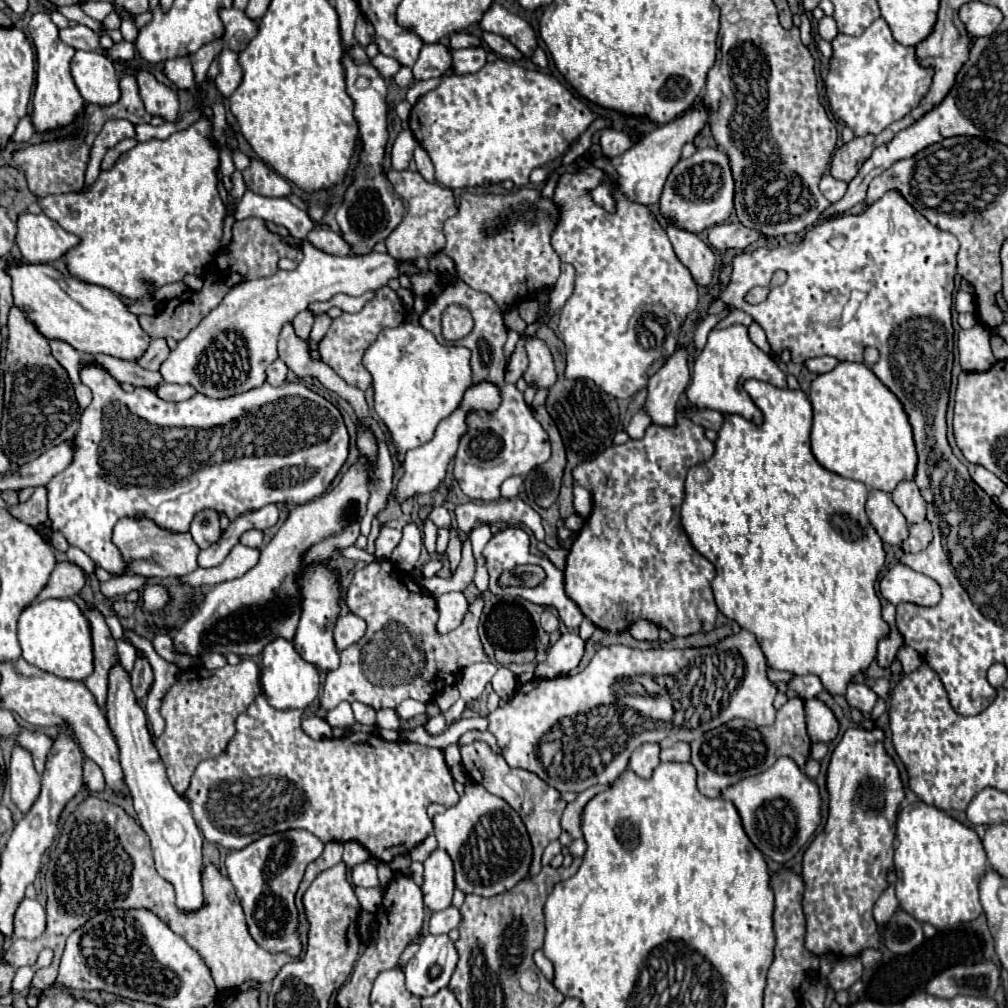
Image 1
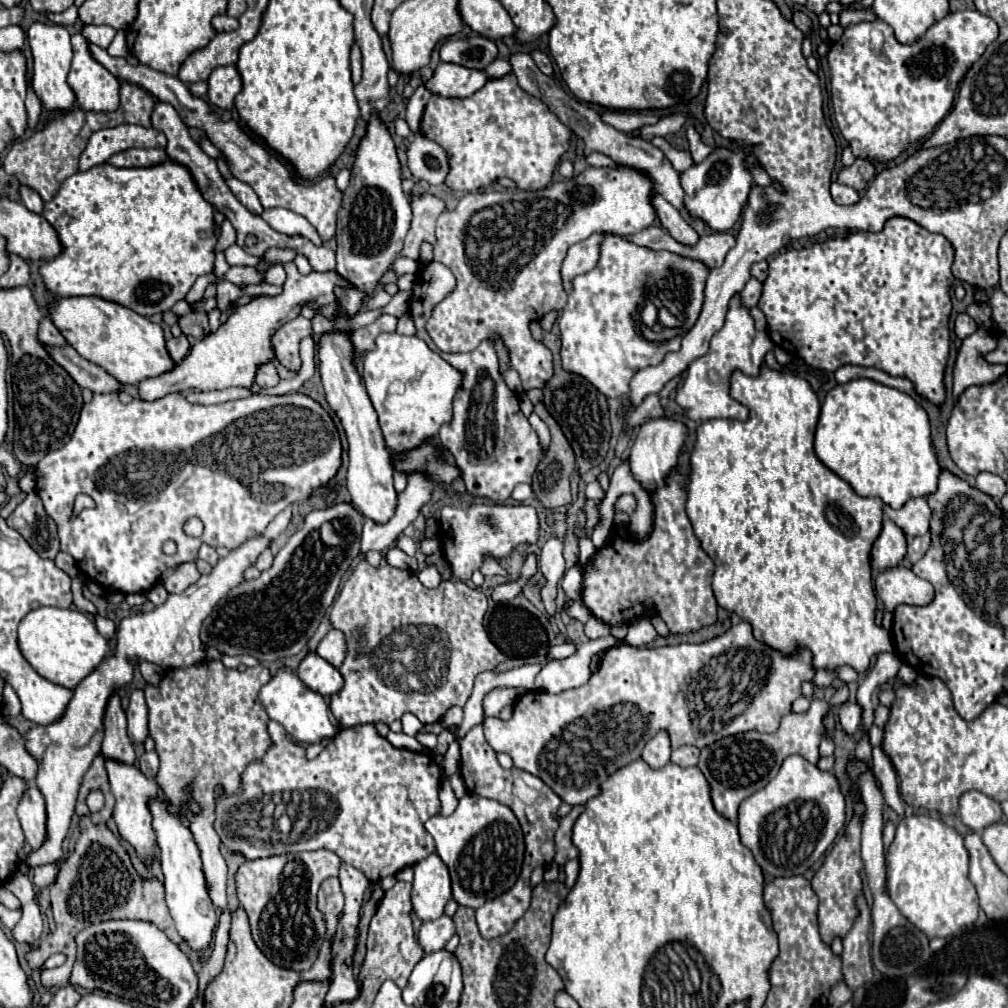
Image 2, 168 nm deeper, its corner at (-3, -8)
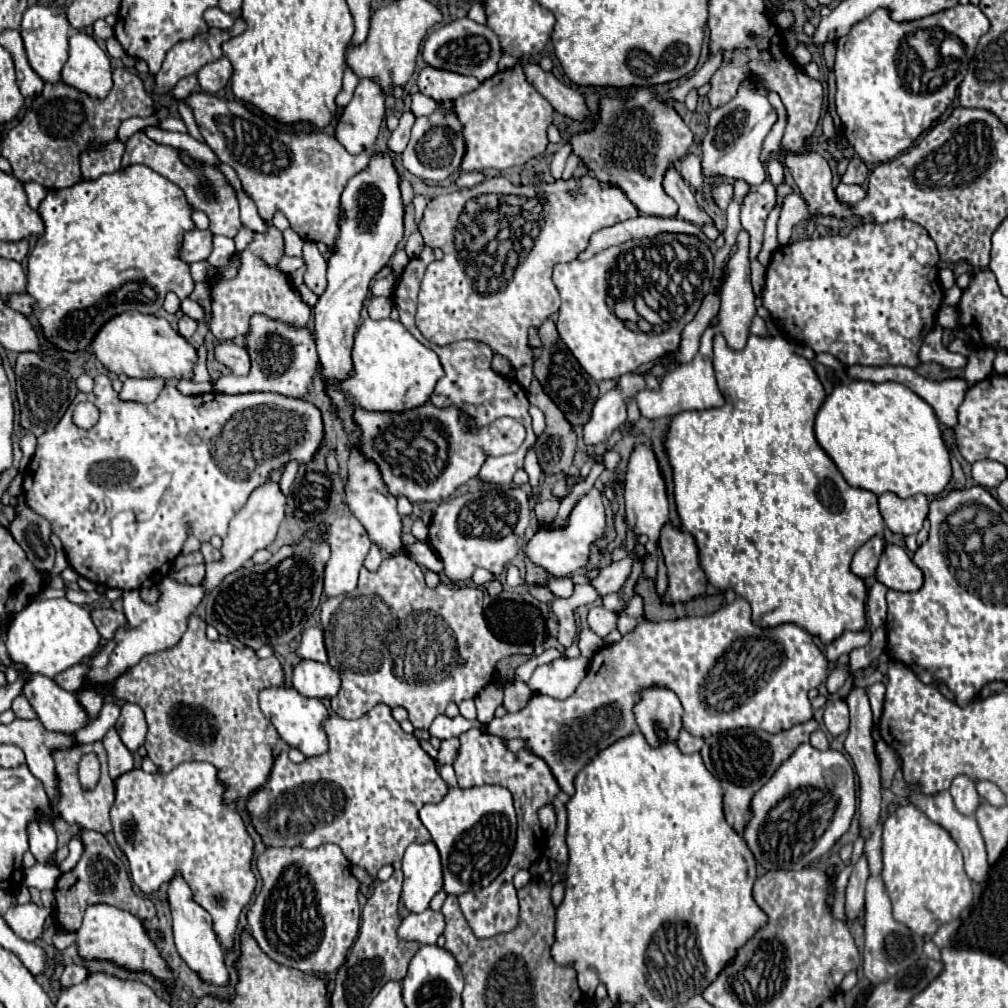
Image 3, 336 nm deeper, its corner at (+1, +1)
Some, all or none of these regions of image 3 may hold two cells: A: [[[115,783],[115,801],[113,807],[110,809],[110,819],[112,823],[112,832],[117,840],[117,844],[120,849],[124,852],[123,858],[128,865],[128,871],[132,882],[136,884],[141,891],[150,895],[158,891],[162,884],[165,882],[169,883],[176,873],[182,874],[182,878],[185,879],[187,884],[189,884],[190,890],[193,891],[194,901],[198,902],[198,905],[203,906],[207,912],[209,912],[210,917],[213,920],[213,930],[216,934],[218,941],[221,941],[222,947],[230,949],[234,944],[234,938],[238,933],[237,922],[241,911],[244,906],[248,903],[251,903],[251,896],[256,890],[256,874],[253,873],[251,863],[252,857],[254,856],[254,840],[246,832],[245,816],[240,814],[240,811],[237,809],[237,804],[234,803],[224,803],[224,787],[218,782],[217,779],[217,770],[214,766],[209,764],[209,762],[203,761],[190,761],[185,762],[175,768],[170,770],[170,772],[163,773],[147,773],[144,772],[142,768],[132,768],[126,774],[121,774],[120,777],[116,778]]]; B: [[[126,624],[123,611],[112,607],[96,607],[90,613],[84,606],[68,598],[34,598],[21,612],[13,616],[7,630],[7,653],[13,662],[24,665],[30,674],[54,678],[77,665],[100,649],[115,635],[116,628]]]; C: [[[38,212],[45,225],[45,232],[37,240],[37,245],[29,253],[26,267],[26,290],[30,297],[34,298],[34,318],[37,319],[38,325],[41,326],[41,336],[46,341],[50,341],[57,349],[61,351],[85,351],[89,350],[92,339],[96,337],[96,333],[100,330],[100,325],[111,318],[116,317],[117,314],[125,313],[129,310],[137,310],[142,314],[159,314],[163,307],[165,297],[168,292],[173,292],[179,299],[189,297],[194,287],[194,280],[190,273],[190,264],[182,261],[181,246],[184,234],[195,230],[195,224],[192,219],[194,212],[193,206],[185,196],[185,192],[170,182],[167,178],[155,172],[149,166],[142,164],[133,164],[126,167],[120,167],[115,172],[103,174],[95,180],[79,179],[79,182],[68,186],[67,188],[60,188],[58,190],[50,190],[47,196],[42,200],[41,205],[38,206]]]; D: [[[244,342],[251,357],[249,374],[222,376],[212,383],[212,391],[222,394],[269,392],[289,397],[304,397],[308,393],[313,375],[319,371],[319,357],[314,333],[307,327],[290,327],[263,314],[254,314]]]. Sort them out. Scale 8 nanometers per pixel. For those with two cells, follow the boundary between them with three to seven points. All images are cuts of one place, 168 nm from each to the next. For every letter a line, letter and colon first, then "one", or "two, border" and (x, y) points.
A: one
B: two, border (90, 612), (92, 623), (100, 636), (100, 644)
C: one
D: one

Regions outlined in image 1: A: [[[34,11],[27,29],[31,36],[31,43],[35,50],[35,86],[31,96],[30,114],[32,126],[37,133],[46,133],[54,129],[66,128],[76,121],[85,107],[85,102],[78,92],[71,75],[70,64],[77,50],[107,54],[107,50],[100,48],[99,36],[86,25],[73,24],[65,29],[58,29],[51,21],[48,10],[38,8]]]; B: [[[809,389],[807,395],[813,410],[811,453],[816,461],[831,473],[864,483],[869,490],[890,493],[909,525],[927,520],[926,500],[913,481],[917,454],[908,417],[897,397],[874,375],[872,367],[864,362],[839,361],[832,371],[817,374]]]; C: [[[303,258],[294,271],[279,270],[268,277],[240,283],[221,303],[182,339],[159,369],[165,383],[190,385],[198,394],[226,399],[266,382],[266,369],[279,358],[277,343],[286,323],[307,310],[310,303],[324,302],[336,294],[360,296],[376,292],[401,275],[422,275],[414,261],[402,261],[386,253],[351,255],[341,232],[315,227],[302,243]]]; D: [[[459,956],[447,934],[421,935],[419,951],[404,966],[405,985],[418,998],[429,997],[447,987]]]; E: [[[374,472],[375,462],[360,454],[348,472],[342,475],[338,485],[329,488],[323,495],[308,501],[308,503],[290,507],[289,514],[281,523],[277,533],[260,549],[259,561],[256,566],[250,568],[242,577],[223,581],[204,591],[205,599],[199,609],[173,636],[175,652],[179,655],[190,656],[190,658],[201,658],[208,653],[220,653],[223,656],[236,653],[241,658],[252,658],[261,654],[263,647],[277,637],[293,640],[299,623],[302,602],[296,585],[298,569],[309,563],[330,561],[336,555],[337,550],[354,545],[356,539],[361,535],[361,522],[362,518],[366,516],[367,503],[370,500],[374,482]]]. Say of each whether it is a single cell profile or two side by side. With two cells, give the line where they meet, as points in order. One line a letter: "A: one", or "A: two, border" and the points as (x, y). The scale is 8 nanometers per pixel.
A: two, border (59, 30), (58, 37), (76, 50)
B: two, border (912, 480), (902, 480), (889, 492)
C: two, border (306, 241), (330, 254), (350, 255)
D: one
E: one

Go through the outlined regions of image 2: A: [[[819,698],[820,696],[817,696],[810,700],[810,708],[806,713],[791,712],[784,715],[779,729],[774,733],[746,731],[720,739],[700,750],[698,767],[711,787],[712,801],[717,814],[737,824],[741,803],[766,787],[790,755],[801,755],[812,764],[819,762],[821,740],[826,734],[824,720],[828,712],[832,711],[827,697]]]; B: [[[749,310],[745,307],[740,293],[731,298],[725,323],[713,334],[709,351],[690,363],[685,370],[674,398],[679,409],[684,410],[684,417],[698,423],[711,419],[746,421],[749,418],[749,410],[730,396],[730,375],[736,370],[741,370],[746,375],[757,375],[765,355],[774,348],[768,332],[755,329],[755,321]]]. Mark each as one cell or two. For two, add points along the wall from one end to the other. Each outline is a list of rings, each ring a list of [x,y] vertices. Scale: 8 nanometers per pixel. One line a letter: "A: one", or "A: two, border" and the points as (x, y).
A: one
B: one

